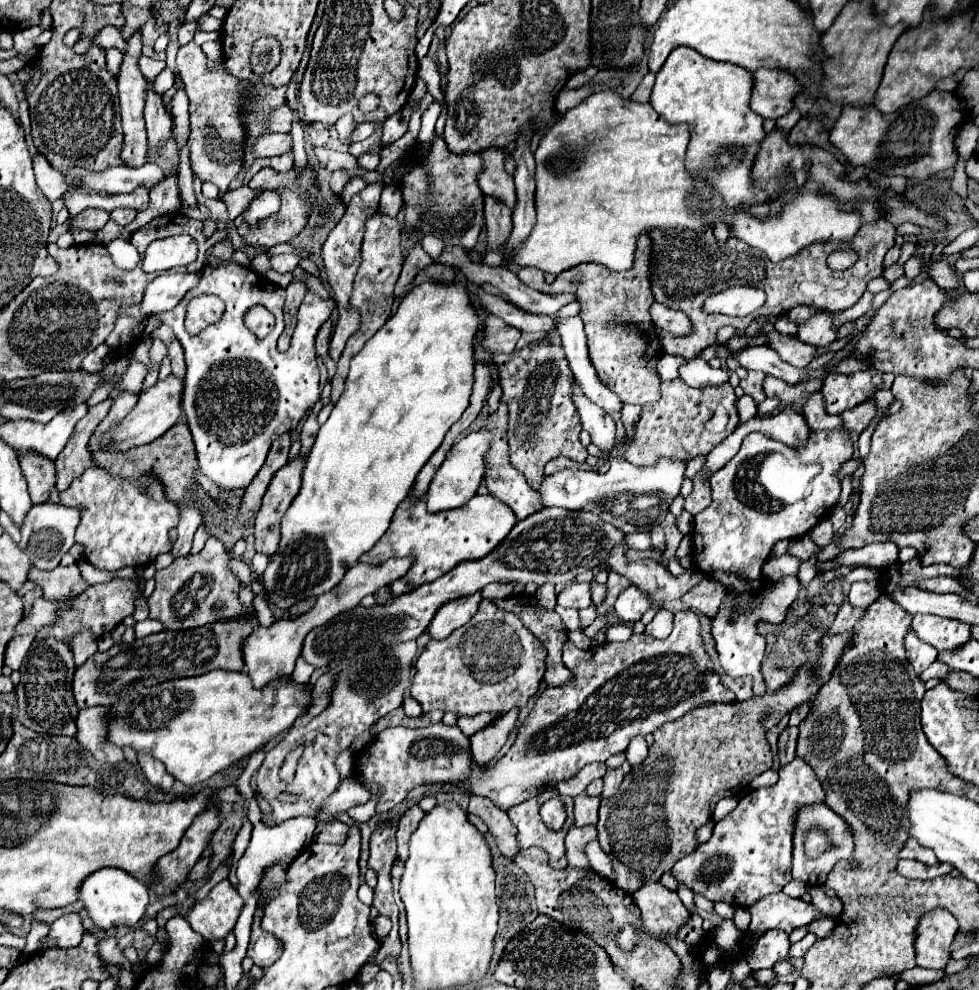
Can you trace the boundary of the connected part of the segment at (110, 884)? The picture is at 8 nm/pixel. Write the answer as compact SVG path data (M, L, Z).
M101 869L83 879L83 885L79 887L79 899L83 901L91 921L101 929L107 931L111 927L135 927L141 917L145 915L145 909L149 905L149 887L125 871L119 869Z

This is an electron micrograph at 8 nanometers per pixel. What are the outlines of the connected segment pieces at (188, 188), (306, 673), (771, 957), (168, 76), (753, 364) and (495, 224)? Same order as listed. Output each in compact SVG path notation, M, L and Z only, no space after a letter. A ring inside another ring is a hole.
M186 144L179 154L179 159L178 185L181 198L183 199L179 212L183 212L187 207L192 207L197 203L193 189L193 173L189 161L189 148Z
M299 657L299 659L297 659L297 667L295 667L293 675L291 675L291 681L297 683L297 685L305 685L305 683L309 683L309 677L311 677L313 671L315 671L315 669L313 669L311 665L307 665L307 663L303 661L303 657Z
M771 929L759 937L759 941L749 949L749 965L753 971L763 967L773 967L777 961L783 961L789 953L787 933Z
M168 67L163 69L160 74L155 78L154 80L154 89L155 91L159 90L161 91L166 90L167 86L172 86L174 83L174 73L172 70L170 70ZM161 86L165 86L161 88Z
M747 347L745 351L735 353L733 357L737 357L741 367L753 369L753 371L763 371L767 375L775 375L789 385L799 383L805 373L805 371L795 369L789 363L785 363L771 347Z
M487 195L485 197L485 221L487 221L487 235L489 235L489 249L499 249L499 245L509 237L513 221L513 209L501 203L499 199Z

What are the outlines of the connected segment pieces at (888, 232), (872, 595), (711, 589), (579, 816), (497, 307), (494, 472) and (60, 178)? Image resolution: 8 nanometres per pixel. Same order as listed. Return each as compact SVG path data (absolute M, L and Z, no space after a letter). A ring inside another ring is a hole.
M875 221L871 225L861 227L863 233L857 241L849 243L857 249L859 259L853 267L847 271L833 271L827 267L825 259L831 251L847 245L847 243L815 243L815 247L807 247L807 251L799 251L799 255L793 255L791 259L783 259L779 263L773 263L771 259L763 257L761 251L749 247L741 239L729 237L723 245L715 243L713 227L707 227L707 231L701 231L695 235L695 231L651 231L647 233L653 241L653 255L651 255L651 293L657 303L667 305L669 309L679 309L685 315L691 317L693 333L689 337L673 337L667 331L657 329L657 335L661 337L665 353L681 355L685 359L697 357L705 347L711 347L715 343L717 331L723 325L733 325L739 331L745 331L747 325L763 315L763 313L787 313L797 305L807 305L817 311L827 313L839 313L849 307L853 307L859 297L865 293L865 287L871 279L883 275L883 257L895 243L895 227L887 221ZM731 285L747 285L757 287L767 293L767 301L763 307L753 311L747 317L727 317L727 315L707 315L703 313L703 301L719 293Z
M863 581L863 583L853 583L851 593L849 593L849 603L853 607L869 607L871 601L879 597L879 583L877 581Z
M705 577L693 591L687 591L681 597L681 601L687 609L693 609L693 611L703 613L705 617L713 619L717 609L719 609L723 593L725 591L719 587L719 583L713 583L711 577Z
M587 795L575 797L575 825L577 827L595 825L597 809L599 809L599 797L587 797Z
M479 291L479 301L481 301L481 307L487 313L491 313L495 317L501 317L507 325L511 325L519 331L549 331L549 329L553 329L553 319L551 317L525 313L525 311L517 309L513 303L501 299L501 297Z
M499 401L497 411L487 417L487 421L485 421L483 427L493 433L491 449L489 449L487 455L485 455L485 475L483 475L483 477L485 477L485 485L487 485L489 493L491 493L495 499L503 501L505 505L509 505L509 507L515 511L517 519L525 519L527 515L539 511L541 505L539 505L539 495L537 495L537 491L533 491L533 489L525 483L523 475L521 475L517 469L513 469L511 463L509 463L509 449L507 449L507 439L505 439L505 433L507 433L507 405L505 405L503 401Z
M41 153L33 155L33 171L37 177L37 185L39 189L45 193L45 197L49 201L59 199L67 189L75 189L81 187L79 179L67 179L61 171L55 171Z

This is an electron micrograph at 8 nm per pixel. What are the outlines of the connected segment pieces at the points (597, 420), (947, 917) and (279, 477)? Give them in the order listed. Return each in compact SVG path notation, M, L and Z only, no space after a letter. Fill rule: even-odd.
M573 385L573 401L581 415L583 429L591 435L591 443L597 445L603 455L607 455L617 445L615 419L609 413L599 411L599 407L585 397L585 393L579 385Z
M933 909L923 915L915 929L917 965L927 969L945 969L957 929L957 919L947 909Z
M297 457L279 469L263 497L261 511L255 519L255 551L271 557L279 547L279 527L281 517L285 515L289 503L295 499L301 487L301 471L305 467L305 459Z

